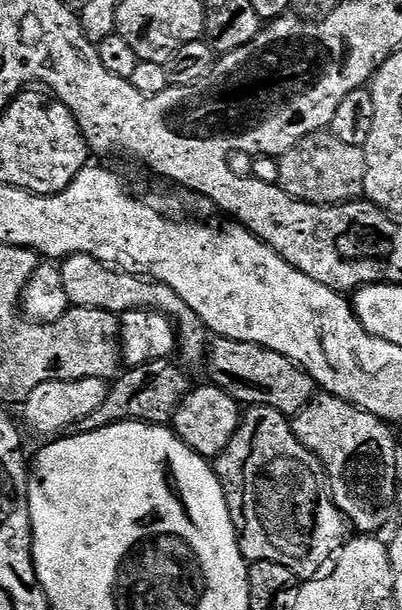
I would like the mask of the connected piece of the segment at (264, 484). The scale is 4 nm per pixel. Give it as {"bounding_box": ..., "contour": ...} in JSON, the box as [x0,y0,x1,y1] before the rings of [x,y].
{"bounding_box":[214,406,350,581],"contour":[[[249,406],[238,433],[215,460],[214,470],[236,526],[240,551],[249,564],[278,561],[307,581],[319,576],[344,550],[350,524],[332,499],[322,461],[294,437],[289,416],[278,409]]]}

